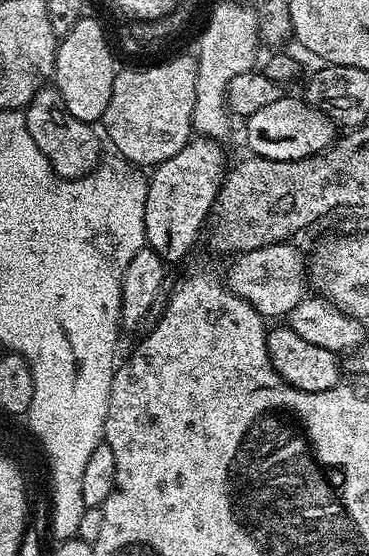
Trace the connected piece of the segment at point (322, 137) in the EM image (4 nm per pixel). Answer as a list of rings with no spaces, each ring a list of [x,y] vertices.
[[[283,96],[257,112],[252,112],[244,120],[246,146],[250,149],[247,151],[253,157],[268,160],[304,160],[333,146],[336,141],[334,122],[317,105],[307,102]]]

